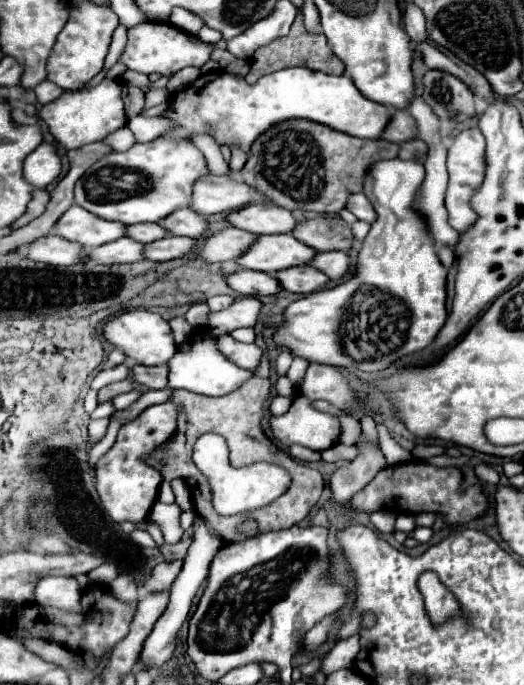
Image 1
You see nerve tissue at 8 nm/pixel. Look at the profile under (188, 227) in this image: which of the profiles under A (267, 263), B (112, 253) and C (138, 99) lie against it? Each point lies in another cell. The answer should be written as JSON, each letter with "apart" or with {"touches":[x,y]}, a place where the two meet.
{"A":"apart","B":"apart","C":"apart"}

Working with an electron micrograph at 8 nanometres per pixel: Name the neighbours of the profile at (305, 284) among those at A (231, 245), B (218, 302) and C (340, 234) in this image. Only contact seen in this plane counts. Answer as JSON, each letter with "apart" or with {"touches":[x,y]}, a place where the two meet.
{"A":"apart","B":"apart","C":"apart"}

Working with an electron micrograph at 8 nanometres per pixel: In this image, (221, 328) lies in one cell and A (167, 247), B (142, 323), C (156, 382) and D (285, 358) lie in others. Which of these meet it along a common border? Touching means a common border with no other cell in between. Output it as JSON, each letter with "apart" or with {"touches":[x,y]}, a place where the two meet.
{"A":"apart","B":"apart","C":"apart","D":"apart"}

